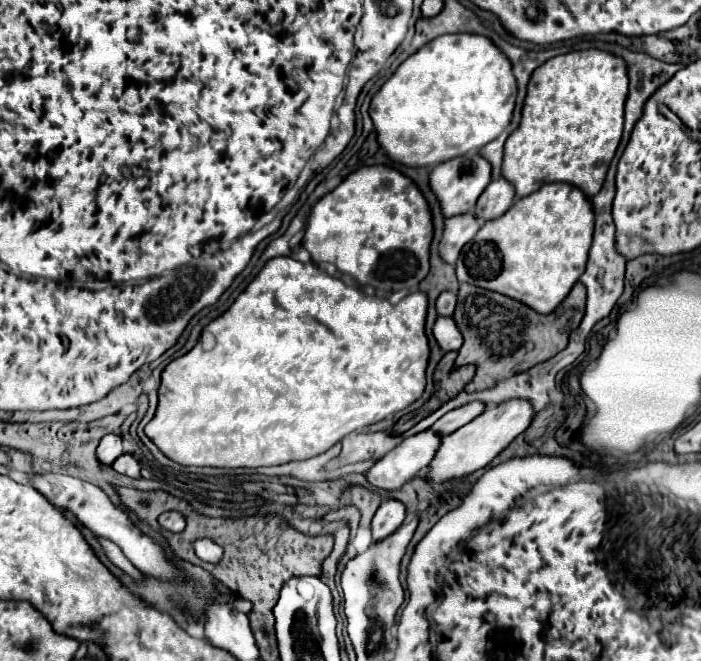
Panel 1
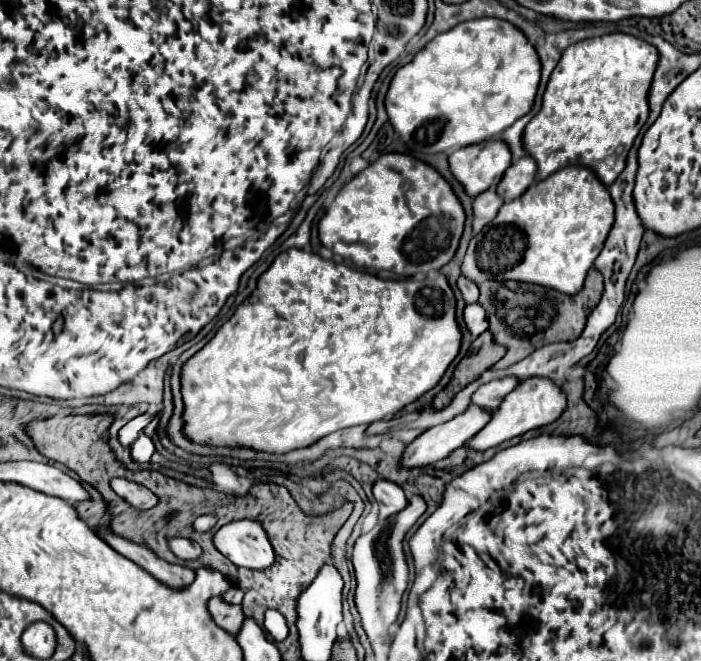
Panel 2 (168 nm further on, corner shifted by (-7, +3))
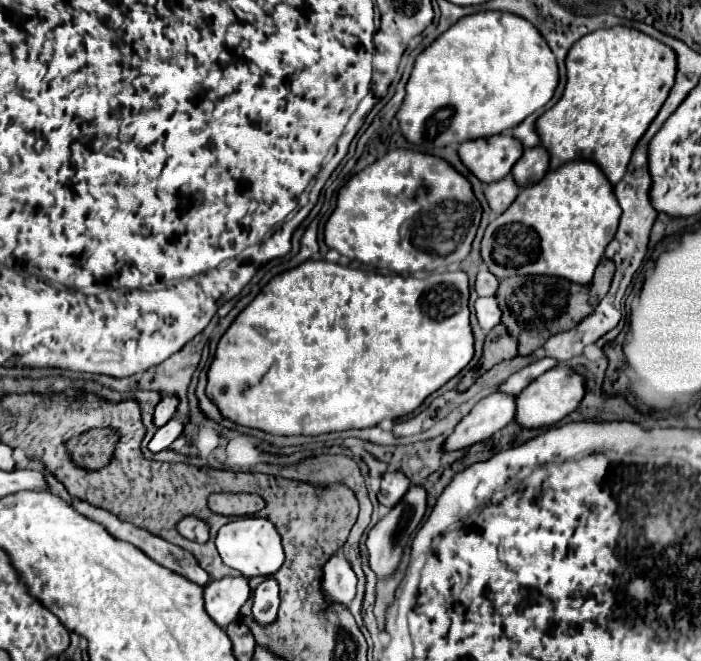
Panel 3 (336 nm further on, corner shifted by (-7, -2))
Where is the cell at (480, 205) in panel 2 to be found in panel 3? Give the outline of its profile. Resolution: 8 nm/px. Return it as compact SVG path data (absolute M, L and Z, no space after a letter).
M507 176L499 182L493 182L491 186L485 186L483 194L485 194L485 200L489 204L489 208L493 210L493 216L499 216L503 214L515 200L517 196L517 184Z

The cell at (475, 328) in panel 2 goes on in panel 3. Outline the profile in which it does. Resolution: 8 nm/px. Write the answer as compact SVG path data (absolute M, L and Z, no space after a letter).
M477 298L475 302L475 312L477 312L477 322L481 330L489 332L493 326L499 324L499 306L495 306L495 298Z

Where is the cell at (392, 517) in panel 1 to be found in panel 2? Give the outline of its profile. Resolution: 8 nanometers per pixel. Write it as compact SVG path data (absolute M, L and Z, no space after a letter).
M377 479L373 485L373 495L379 503L379 519L387 519L393 513L399 513L407 505L403 489L387 479Z

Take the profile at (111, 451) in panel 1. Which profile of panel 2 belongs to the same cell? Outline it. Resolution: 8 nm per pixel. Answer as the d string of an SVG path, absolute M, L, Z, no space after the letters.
M145 413L145 415L135 417L133 421L129 421L129 423L119 431L119 441L121 441L125 447L129 447L129 445L137 439L137 435L139 435L155 417L157 417L157 413Z

